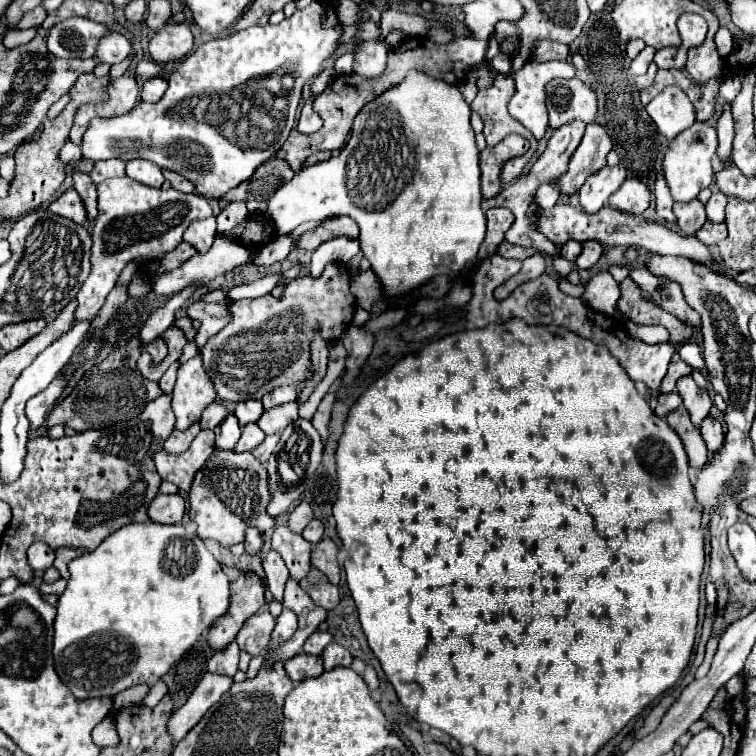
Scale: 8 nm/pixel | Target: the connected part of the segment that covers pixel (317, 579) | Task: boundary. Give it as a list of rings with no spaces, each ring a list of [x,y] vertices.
[[[313,568],[299,584],[311,596],[311,600],[317,606],[321,606],[325,610],[333,610],[339,604],[339,590],[337,590],[337,586],[329,584],[329,580],[319,570]]]

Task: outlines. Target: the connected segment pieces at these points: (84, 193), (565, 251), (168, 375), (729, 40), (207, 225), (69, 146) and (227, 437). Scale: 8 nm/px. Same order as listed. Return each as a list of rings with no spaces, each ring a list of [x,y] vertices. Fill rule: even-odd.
[[[73,170],[73,188],[79,192],[85,210],[89,214],[89,218],[93,220],[97,216],[97,188],[93,184],[93,180],[87,174],[81,174],[81,170]]]
[[[569,240],[569,242],[565,242],[565,244],[559,248],[559,254],[561,254],[563,258],[567,258],[567,260],[575,262],[575,260],[577,260],[577,256],[581,254],[581,244],[579,244],[579,242],[575,242],[575,240]]]
[[[178,361],[172,363],[169,367],[169,370],[167,370],[167,372],[161,376],[161,380],[159,380],[159,386],[161,386],[161,390],[163,390],[165,394],[171,394],[179,366],[180,364]]]
[[[719,28],[717,34],[715,34],[715,42],[717,42],[717,48],[719,48],[719,54],[729,54],[729,48],[733,48],[733,36],[727,28]]]
[[[205,218],[205,220],[193,222],[193,224],[185,230],[183,240],[189,242],[189,244],[195,248],[195,252],[205,254],[205,252],[211,248],[211,244],[213,244],[213,240],[215,240],[215,234],[217,234],[215,218]]]
[[[67,140],[63,144],[63,148],[59,150],[59,160],[61,162],[79,162],[81,160],[81,150],[77,144],[73,144],[71,140]]]
[[[229,414],[225,418],[225,422],[221,422],[221,426],[215,432],[217,432],[217,448],[221,448],[221,450],[233,450],[241,436],[239,422],[233,414]]]

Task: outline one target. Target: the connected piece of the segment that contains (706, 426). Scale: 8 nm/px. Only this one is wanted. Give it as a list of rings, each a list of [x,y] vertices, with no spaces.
[[[707,416],[707,418],[703,420],[703,424],[701,424],[701,436],[703,436],[709,452],[715,452],[715,450],[721,448],[723,430],[721,430],[721,424],[719,424],[715,418]]]

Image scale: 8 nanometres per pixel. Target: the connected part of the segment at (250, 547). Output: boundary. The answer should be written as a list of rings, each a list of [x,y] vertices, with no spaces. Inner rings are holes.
[[[247,530],[245,546],[247,546],[247,554],[257,554],[257,552],[261,550],[261,546],[263,546],[261,532],[257,532],[257,530]]]

